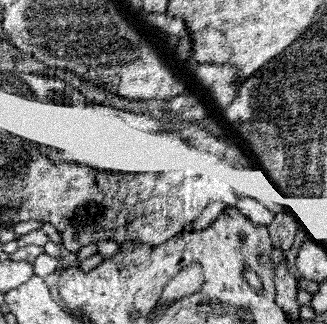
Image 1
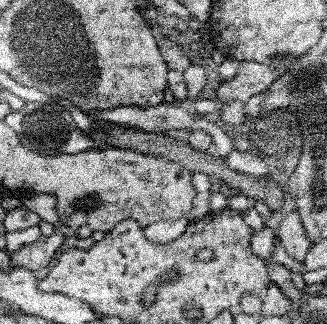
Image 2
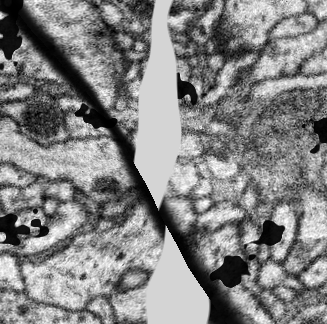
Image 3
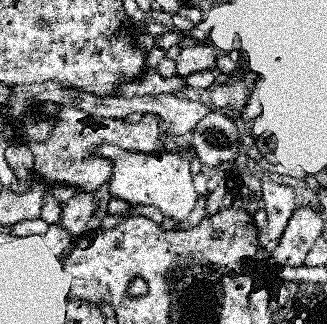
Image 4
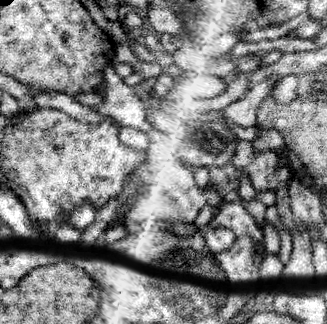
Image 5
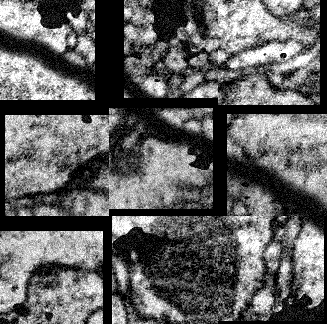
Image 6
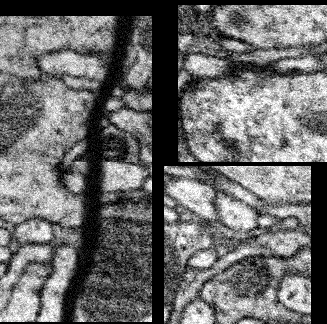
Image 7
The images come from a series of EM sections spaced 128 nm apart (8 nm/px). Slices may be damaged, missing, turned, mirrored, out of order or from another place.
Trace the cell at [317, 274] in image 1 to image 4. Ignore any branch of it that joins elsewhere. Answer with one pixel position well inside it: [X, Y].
[280, 199]

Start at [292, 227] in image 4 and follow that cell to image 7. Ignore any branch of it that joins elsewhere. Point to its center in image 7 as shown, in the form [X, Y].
[22, 308]

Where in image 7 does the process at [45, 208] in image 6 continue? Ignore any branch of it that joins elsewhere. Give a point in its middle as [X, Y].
[230, 213]

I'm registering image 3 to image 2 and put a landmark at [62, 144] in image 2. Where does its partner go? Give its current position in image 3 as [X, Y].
[58, 132]

